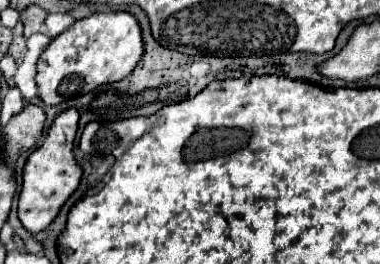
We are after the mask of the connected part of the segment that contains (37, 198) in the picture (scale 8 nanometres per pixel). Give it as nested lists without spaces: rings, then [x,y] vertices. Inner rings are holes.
[[[65,109],[63,113],[59,113],[53,119],[45,143],[29,155],[23,167],[23,185],[19,193],[19,221],[31,233],[45,231],[49,223],[57,217],[61,205],[79,187],[83,171],[73,157],[73,139],[77,133],[77,121],[79,121],[77,109]]]

